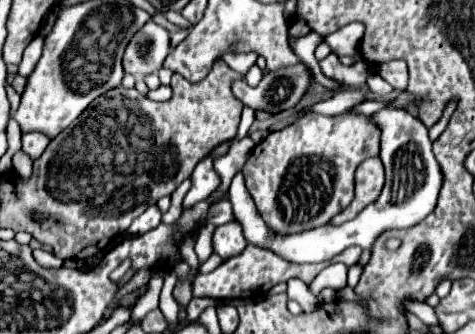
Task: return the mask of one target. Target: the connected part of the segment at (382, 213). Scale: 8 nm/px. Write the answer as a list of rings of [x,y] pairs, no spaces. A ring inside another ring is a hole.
[[[384,108],[376,112],[372,120],[374,124],[380,124],[380,130],[382,130],[380,160],[386,170],[386,184],[376,202],[366,206],[354,220],[348,220],[340,226],[326,224],[320,228],[286,236],[286,234],[270,232],[270,228],[258,214],[254,200],[250,200],[250,194],[246,192],[242,174],[236,174],[228,192],[230,192],[234,216],[242,224],[242,234],[246,242],[258,248],[266,248],[292,264],[324,262],[350,246],[360,246],[370,250],[370,244],[374,244],[376,236],[380,236],[384,230],[410,228],[412,224],[418,224],[420,220],[424,220],[434,210],[434,204],[442,186],[442,170],[438,168],[438,162],[434,160],[434,154],[432,154],[428,128],[408,110],[400,110],[400,108]]]

